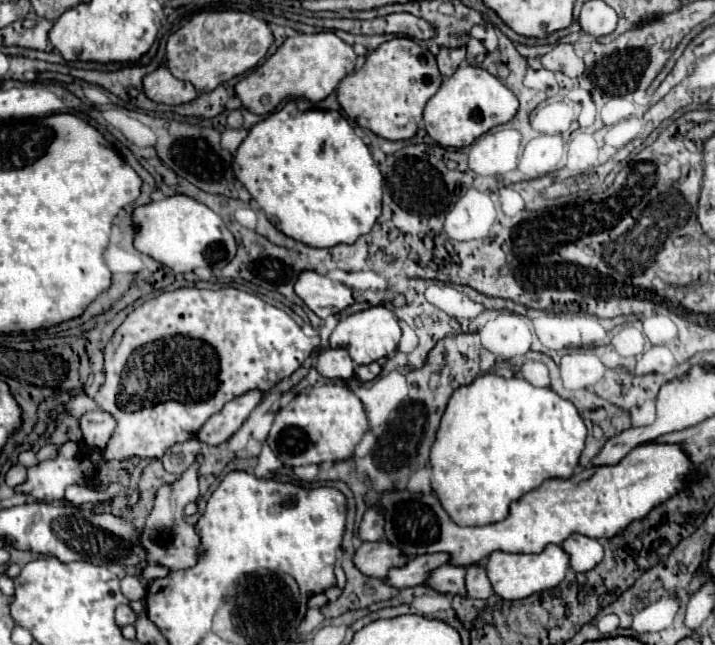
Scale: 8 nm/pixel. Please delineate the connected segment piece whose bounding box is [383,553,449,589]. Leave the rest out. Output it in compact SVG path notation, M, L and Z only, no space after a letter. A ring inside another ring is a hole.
M433 553L433 555L421 555L411 559L409 563L405 563L403 567L391 567L387 577L383 579L387 585L395 587L395 589L403 589L403 587L415 587L421 585L427 577L427 573L439 565L445 565L449 561L449 555L443 553Z

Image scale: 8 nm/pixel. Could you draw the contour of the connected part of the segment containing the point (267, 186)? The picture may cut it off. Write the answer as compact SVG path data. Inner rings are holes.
M289 101L283 109L249 129L247 139L235 153L233 173L281 233L309 247L323 249L339 243L355 243L359 235L371 231L381 215L383 175L379 165L373 161L369 147L355 135L353 127L339 111L301 111L295 101Z

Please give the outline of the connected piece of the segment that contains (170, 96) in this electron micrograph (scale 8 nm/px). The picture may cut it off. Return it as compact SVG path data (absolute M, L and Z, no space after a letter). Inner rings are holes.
M165 65L145 77L143 91L151 101L165 105L183 105L197 99L199 95L191 83L173 77Z

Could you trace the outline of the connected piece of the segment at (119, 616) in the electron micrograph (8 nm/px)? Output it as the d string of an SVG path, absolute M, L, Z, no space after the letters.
M119 605L117 611L115 611L115 623L119 627L125 627L125 625L133 625L137 619L137 615L133 613L133 609L129 605Z

